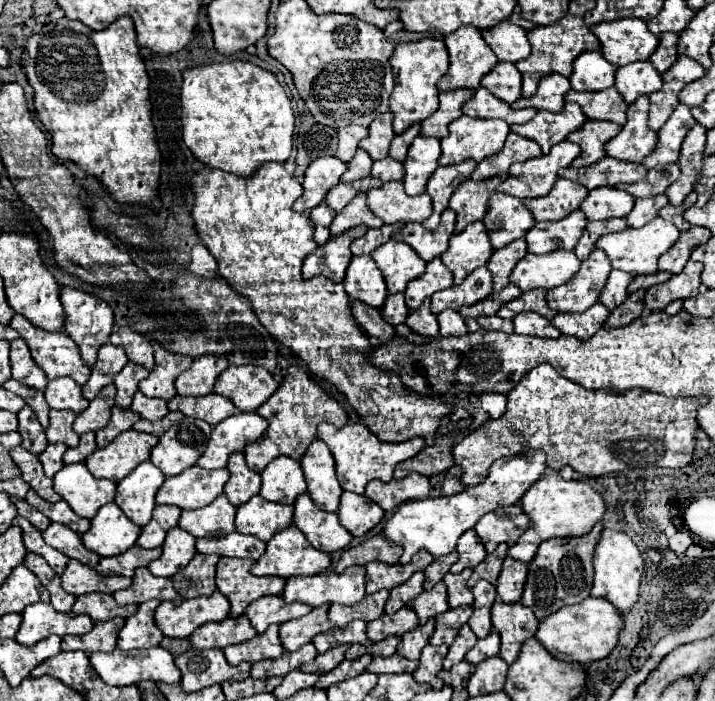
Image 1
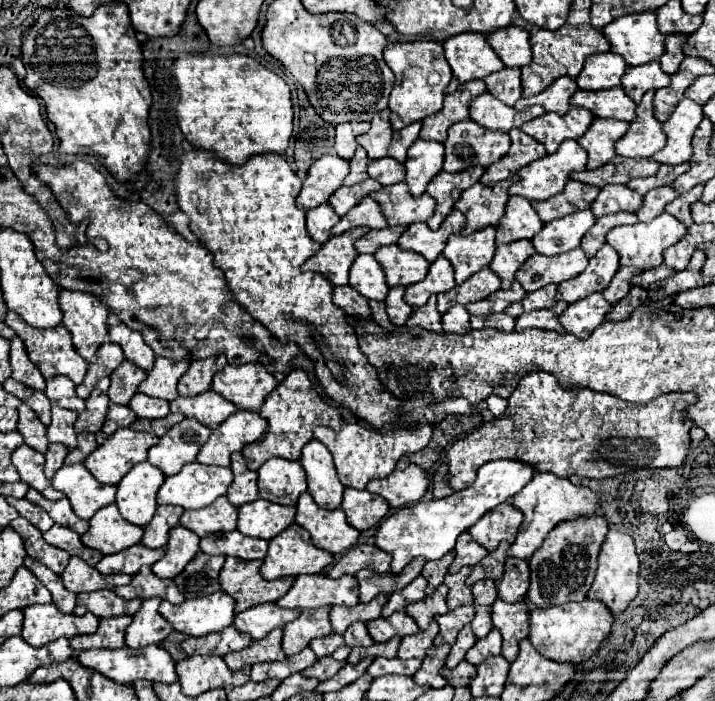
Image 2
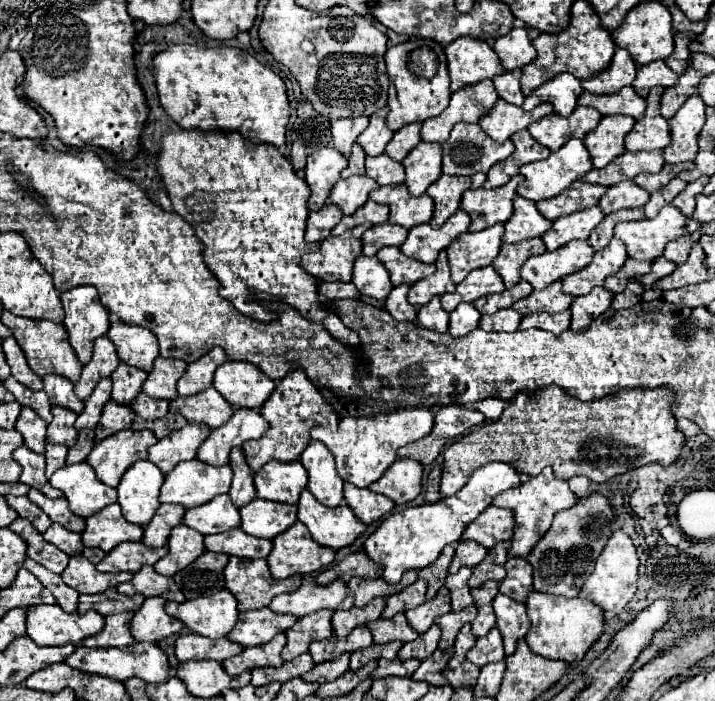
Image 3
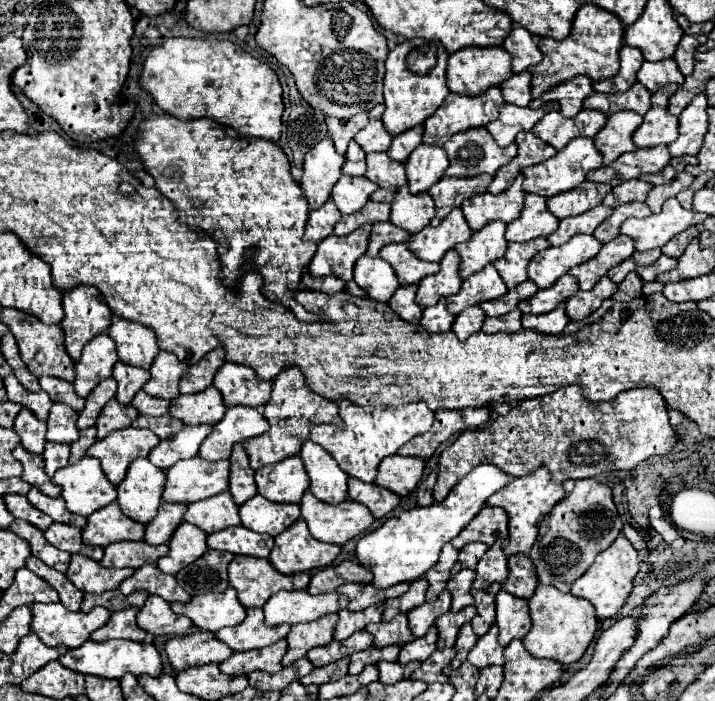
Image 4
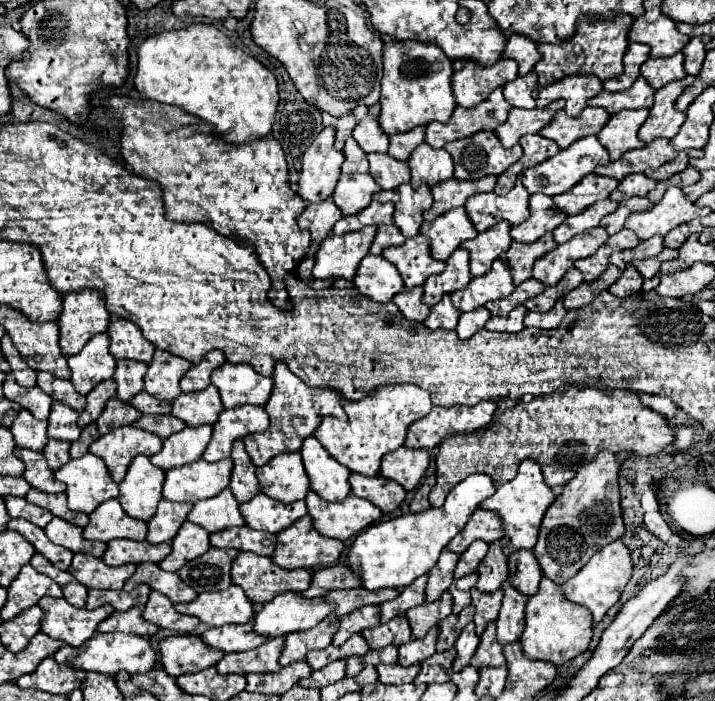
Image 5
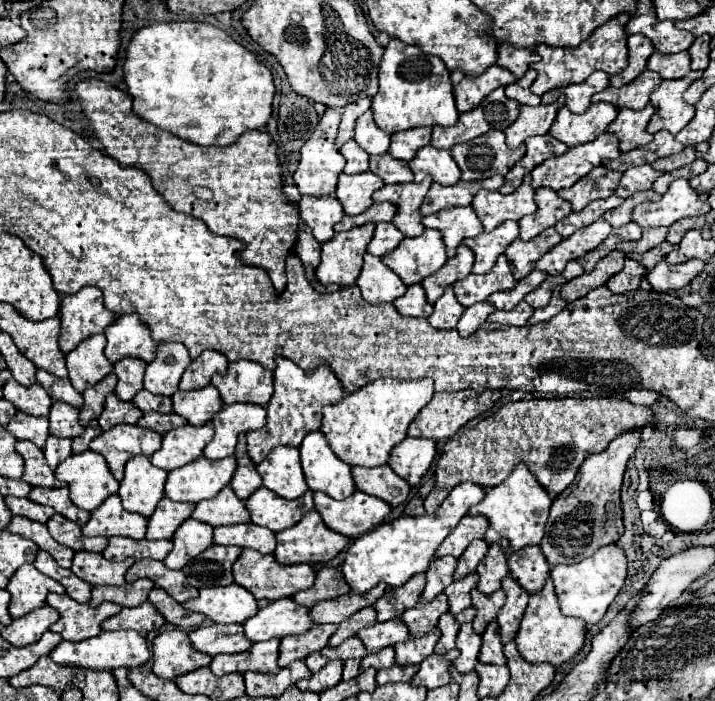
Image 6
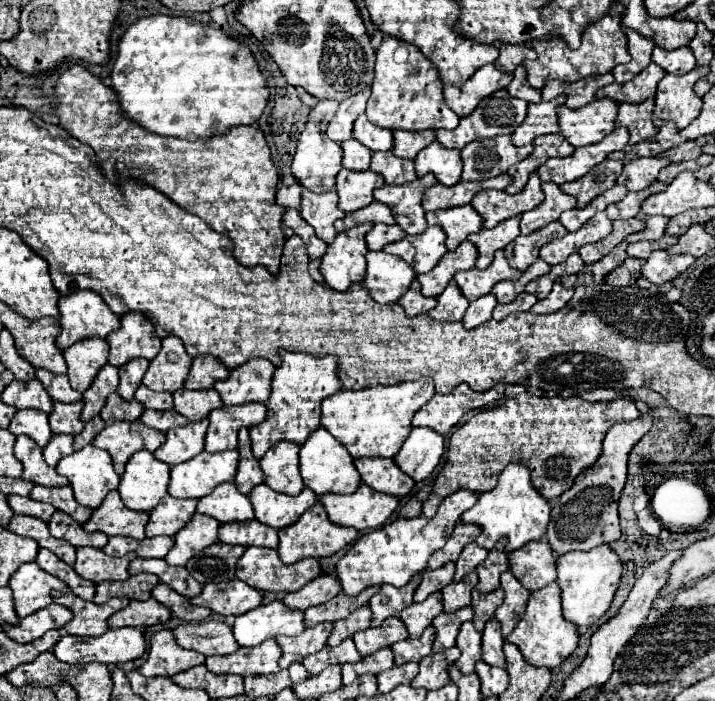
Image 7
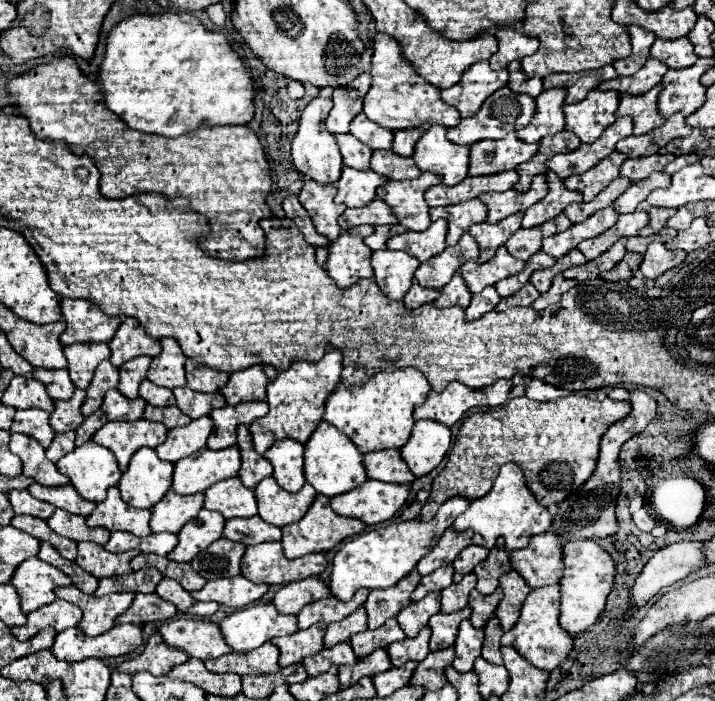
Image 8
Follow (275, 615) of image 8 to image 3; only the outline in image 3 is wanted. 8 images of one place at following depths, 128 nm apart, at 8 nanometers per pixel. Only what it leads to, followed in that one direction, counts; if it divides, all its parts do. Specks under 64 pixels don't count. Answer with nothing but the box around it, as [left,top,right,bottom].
[268,578,354,618]

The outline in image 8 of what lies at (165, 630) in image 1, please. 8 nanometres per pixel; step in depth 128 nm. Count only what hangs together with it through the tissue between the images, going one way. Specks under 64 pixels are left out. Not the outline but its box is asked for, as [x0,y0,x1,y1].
[192,576,268,610]

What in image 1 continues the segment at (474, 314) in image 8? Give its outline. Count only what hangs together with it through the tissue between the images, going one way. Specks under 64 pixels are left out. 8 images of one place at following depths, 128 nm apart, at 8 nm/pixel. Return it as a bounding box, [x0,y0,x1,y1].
[438,310,468,336]

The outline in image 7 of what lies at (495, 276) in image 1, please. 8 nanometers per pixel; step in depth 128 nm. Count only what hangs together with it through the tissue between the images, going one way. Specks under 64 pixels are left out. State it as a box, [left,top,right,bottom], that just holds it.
[504,222,566,272]

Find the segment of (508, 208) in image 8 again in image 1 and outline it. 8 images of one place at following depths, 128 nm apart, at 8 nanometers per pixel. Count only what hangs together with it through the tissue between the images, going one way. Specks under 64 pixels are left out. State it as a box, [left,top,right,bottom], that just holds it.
[450,176,506,232]

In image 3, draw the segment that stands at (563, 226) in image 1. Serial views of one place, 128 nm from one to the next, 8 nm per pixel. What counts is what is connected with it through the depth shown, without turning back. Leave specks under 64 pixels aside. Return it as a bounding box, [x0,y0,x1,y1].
[542,206,604,252]

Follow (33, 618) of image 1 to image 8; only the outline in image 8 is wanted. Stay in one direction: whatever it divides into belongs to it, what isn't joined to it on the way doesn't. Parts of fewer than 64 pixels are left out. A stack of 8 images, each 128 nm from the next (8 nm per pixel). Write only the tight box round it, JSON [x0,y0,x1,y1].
[56,586,134,636]

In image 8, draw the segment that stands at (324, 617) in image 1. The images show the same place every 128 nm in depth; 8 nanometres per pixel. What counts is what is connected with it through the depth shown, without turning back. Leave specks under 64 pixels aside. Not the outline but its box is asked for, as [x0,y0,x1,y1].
[272,622,326,666]

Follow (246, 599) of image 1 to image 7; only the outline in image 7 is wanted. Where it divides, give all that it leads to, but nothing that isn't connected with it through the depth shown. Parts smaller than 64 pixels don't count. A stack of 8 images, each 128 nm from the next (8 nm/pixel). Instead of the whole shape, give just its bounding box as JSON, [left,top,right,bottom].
[236,546,322,594]

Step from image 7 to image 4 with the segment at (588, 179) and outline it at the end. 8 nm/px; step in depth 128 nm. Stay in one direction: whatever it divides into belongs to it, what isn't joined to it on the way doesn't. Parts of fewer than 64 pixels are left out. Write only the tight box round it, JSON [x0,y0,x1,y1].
[546,182,612,220]

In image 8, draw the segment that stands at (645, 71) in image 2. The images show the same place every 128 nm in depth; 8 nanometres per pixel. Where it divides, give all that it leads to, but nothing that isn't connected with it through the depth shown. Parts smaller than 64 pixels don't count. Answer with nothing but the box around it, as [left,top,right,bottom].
[650,38,698,70]

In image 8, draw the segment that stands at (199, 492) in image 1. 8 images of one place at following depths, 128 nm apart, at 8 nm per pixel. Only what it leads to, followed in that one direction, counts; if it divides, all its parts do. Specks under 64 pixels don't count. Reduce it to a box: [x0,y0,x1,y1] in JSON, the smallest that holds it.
[172,446,240,494]

